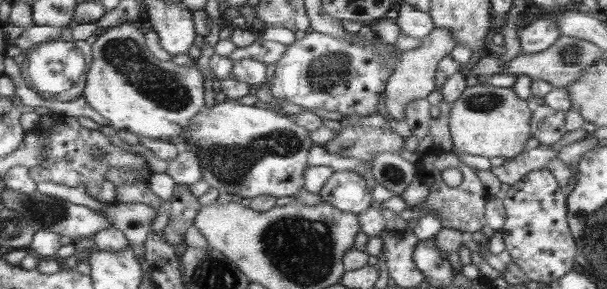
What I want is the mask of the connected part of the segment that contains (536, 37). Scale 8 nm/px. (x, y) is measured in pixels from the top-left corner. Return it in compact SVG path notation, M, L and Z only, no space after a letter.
M542 16L527 23L516 33L521 53L537 53L547 49L559 36L556 23L549 16Z

